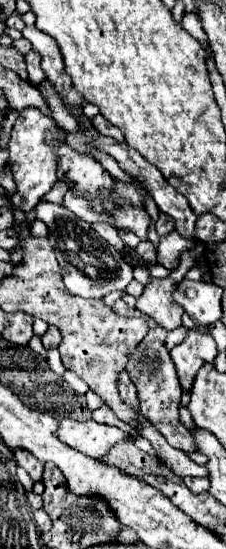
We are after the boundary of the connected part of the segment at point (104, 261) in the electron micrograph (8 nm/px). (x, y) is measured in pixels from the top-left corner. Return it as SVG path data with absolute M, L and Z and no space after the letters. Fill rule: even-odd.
M40 201L34 207L34 211L36 219L48 225L48 241L54 245L54 253L60 263L60 273L70 293L90 299L104 297L116 289L126 289L126 285L132 281L132 267L106 239L102 239L94 231L94 227L88 221L76 217L70 209L48 201Z

